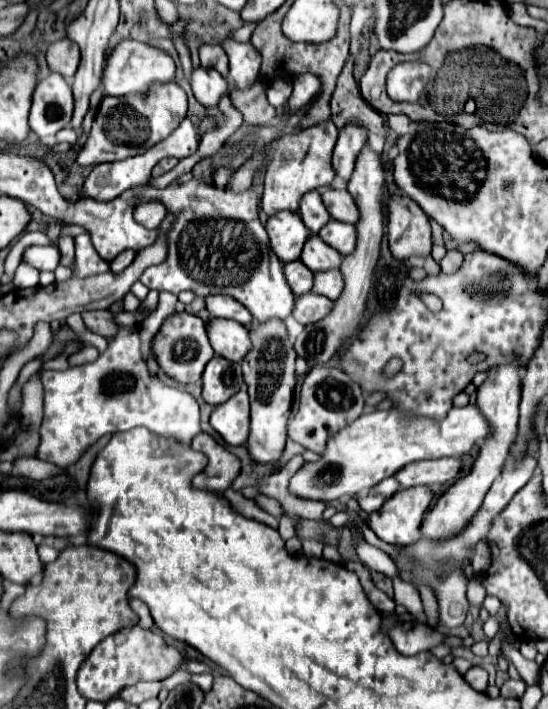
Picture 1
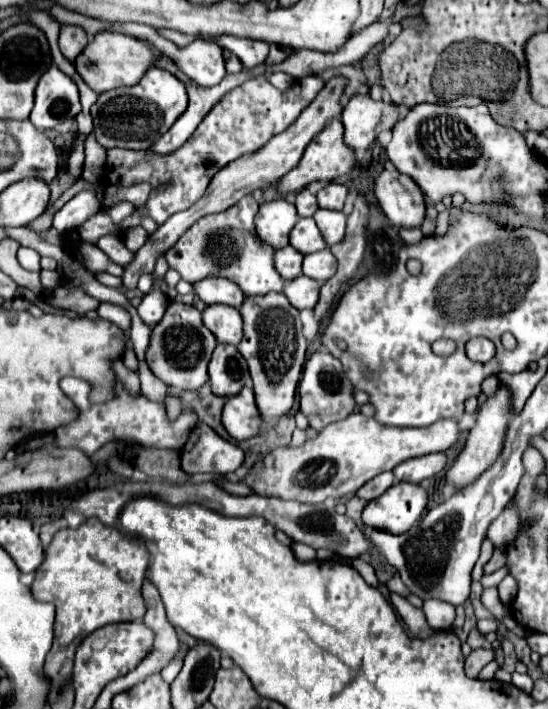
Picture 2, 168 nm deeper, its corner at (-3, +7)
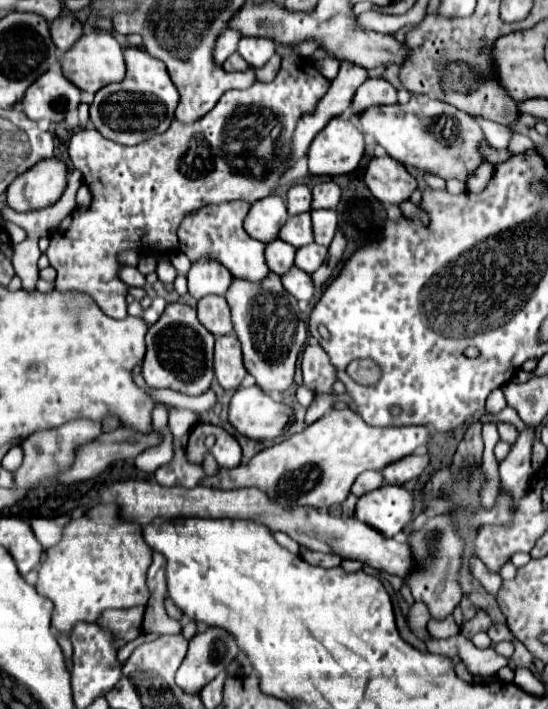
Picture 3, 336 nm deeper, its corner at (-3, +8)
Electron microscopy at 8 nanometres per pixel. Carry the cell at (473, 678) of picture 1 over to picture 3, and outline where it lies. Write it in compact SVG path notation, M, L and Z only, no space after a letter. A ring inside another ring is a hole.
M461 633L459 635L453 635L449 639L435 639L435 637L429 637L425 639L425 645L431 653L441 653L441 655L449 655L449 657L455 657L459 655L461 661L467 665L467 669L477 675L477 677L495 677L497 671L501 667L507 665L507 659L497 655L491 649L477 649L469 639L465 639Z

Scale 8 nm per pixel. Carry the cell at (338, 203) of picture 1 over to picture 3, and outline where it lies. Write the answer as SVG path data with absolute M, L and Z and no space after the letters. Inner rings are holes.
M317 183L313 187L313 203L311 209L335 209L341 199L341 189L337 183Z

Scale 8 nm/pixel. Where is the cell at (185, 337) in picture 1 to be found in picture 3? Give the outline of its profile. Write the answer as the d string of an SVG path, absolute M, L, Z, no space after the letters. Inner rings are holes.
M169 303L159 321L149 327L145 343L143 377L149 387L169 387L187 395L201 395L209 389L213 379L213 335L199 323L193 307Z

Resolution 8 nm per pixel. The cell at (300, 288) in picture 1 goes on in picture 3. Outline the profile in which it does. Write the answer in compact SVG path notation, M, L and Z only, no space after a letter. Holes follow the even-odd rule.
M275 239L273 243L267 243L265 247L265 259L267 259L267 265L273 273L277 275L285 275L295 263L295 249L281 241L281 239Z

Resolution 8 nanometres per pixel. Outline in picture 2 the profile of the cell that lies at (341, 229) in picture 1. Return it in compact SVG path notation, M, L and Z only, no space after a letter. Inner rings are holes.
M319 208L313 214L313 220L317 222L321 234L325 236L327 246L333 246L333 244L343 240L343 236L345 236L345 216L343 216L343 212L329 212L329 210Z

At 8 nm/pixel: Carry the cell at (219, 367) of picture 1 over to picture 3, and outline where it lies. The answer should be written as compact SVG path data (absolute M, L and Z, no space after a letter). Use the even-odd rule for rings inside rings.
M223 335L215 341L215 359L213 359L213 371L223 389L237 389L247 375L243 367L243 355L241 345L237 343L237 335Z

